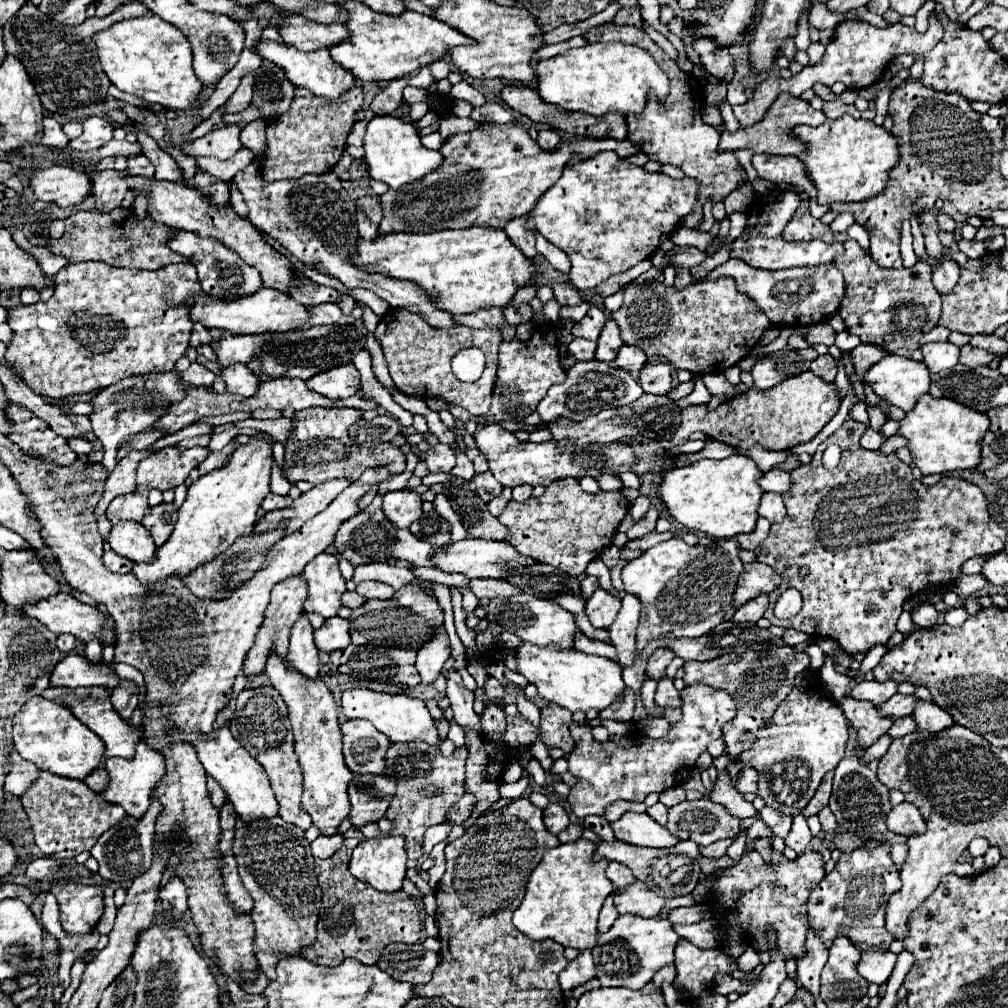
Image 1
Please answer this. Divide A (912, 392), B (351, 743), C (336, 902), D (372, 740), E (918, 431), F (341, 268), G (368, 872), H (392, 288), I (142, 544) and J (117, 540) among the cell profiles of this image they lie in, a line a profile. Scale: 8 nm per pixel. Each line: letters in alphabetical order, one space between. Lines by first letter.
A
B D
C
E
F H
G
I J

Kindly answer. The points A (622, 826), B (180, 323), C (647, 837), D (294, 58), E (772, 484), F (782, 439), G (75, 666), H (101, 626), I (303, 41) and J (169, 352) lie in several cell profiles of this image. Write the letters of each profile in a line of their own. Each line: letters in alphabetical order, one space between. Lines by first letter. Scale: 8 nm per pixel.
A C
B J
D
E
F
G
H
I

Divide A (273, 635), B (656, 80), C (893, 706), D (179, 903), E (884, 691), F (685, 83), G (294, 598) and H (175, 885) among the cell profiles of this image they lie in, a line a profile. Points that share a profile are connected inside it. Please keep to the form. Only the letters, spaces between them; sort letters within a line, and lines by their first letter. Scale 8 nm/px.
A G
B
C
D H
E
F

